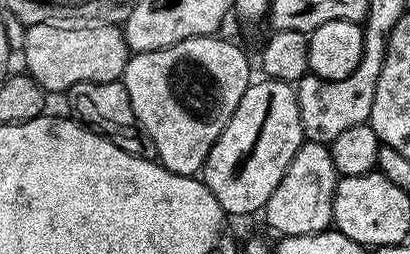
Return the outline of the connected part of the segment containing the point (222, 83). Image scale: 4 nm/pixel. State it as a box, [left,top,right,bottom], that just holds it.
[123,35,251,177]

